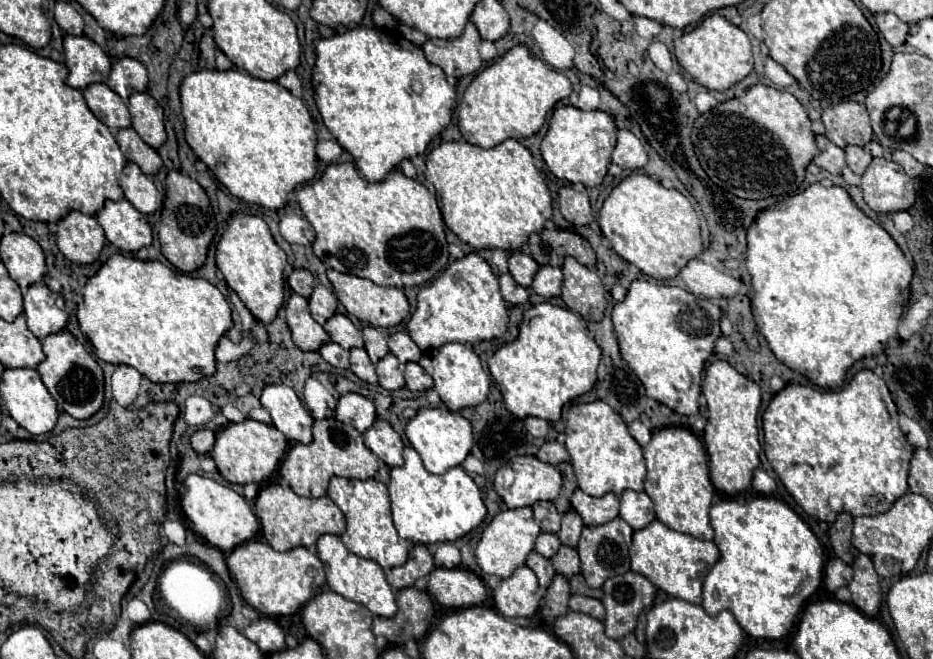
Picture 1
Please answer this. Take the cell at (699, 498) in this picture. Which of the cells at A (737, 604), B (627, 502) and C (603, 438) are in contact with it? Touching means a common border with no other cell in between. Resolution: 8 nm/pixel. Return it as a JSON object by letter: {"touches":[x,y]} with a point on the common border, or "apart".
{"A":{"touches":[709,521]},"B":{"touches":[652,503]},"C":{"touches":[645,467]}}

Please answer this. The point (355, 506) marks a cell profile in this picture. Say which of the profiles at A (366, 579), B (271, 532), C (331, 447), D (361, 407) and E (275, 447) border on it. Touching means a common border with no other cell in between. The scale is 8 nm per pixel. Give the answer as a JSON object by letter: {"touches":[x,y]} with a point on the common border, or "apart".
{"A":{"touches":[359,556]},"B":{"touches":[341,511]},"C":{"touches":[348,478]},"D":"apart","E":"apart"}

